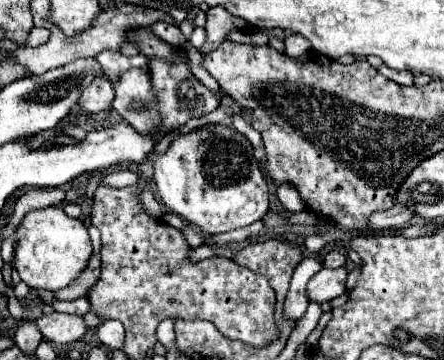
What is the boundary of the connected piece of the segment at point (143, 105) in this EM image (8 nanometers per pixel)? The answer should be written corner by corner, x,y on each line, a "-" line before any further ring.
147,67
129,69
119,75
117,99
113,99
113,109
141,135
157,137
155,129
161,127
161,115

